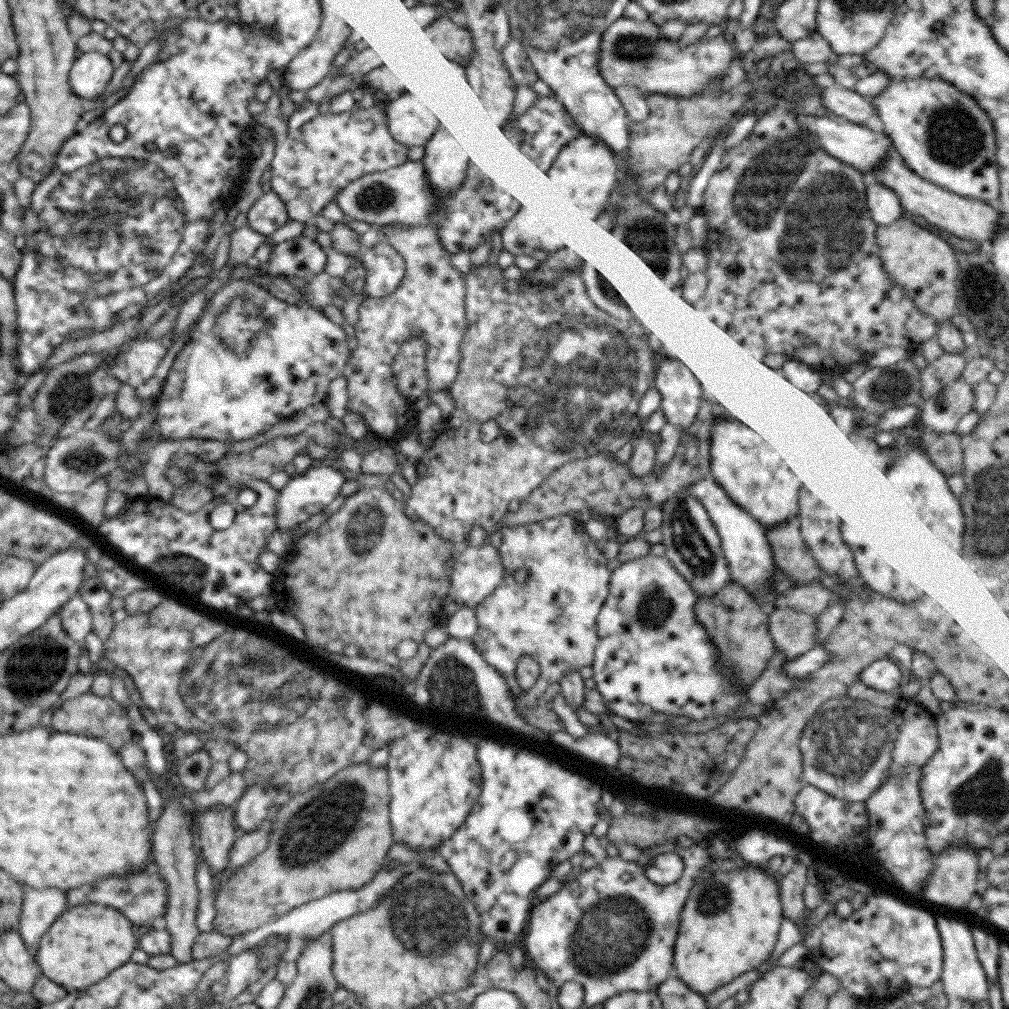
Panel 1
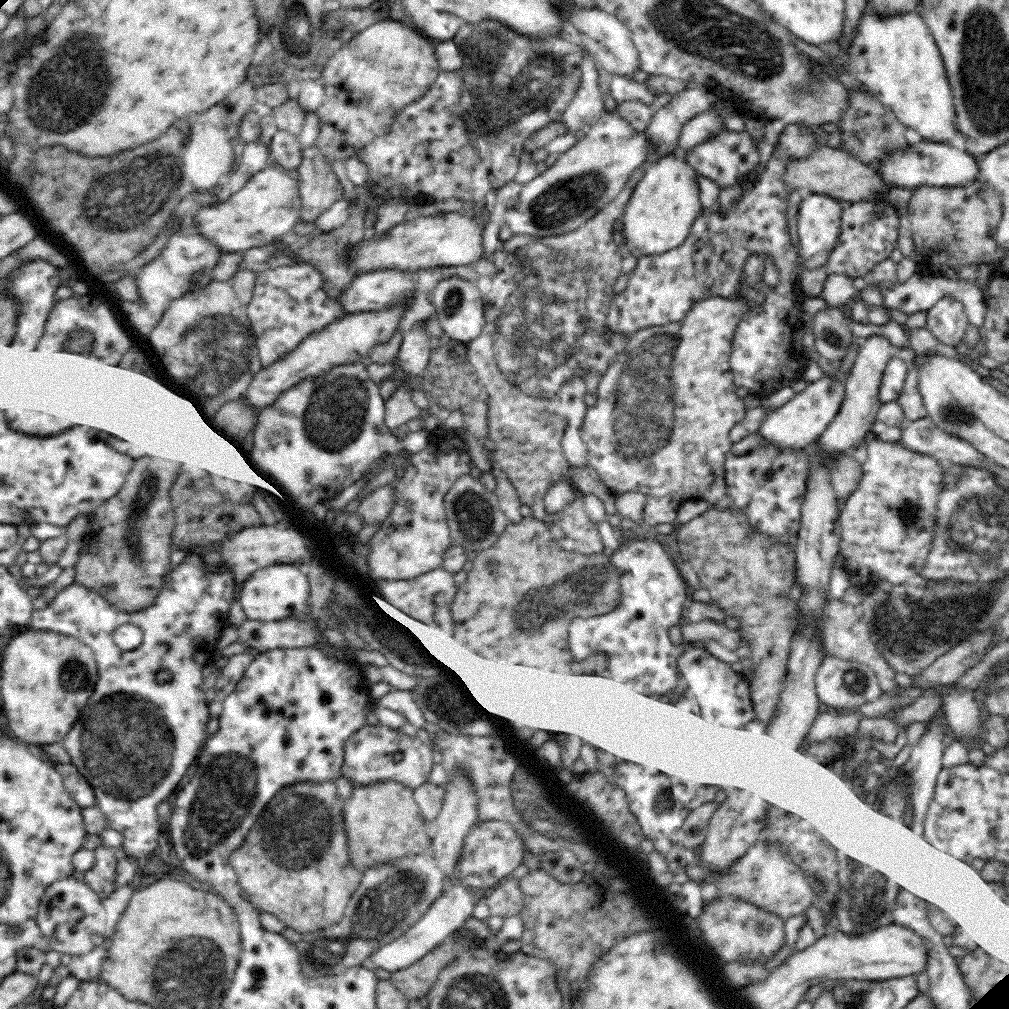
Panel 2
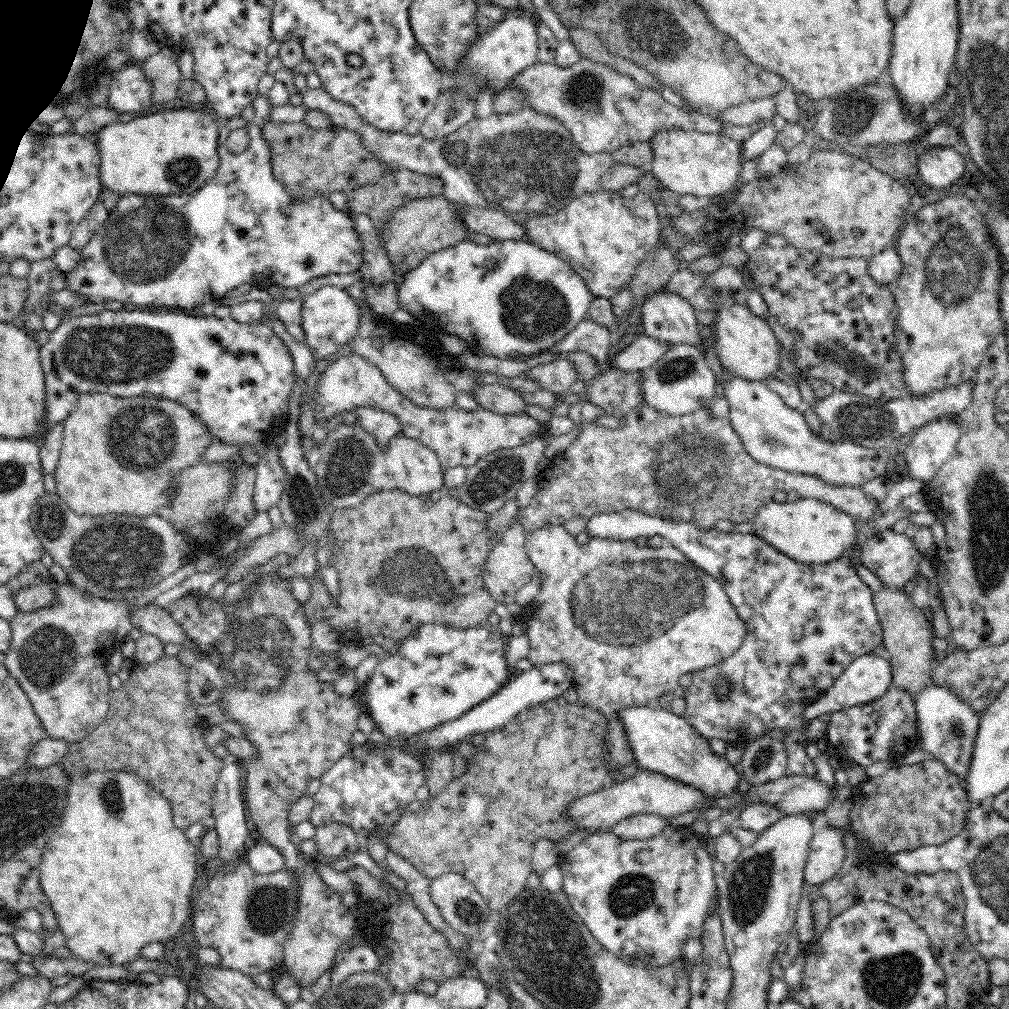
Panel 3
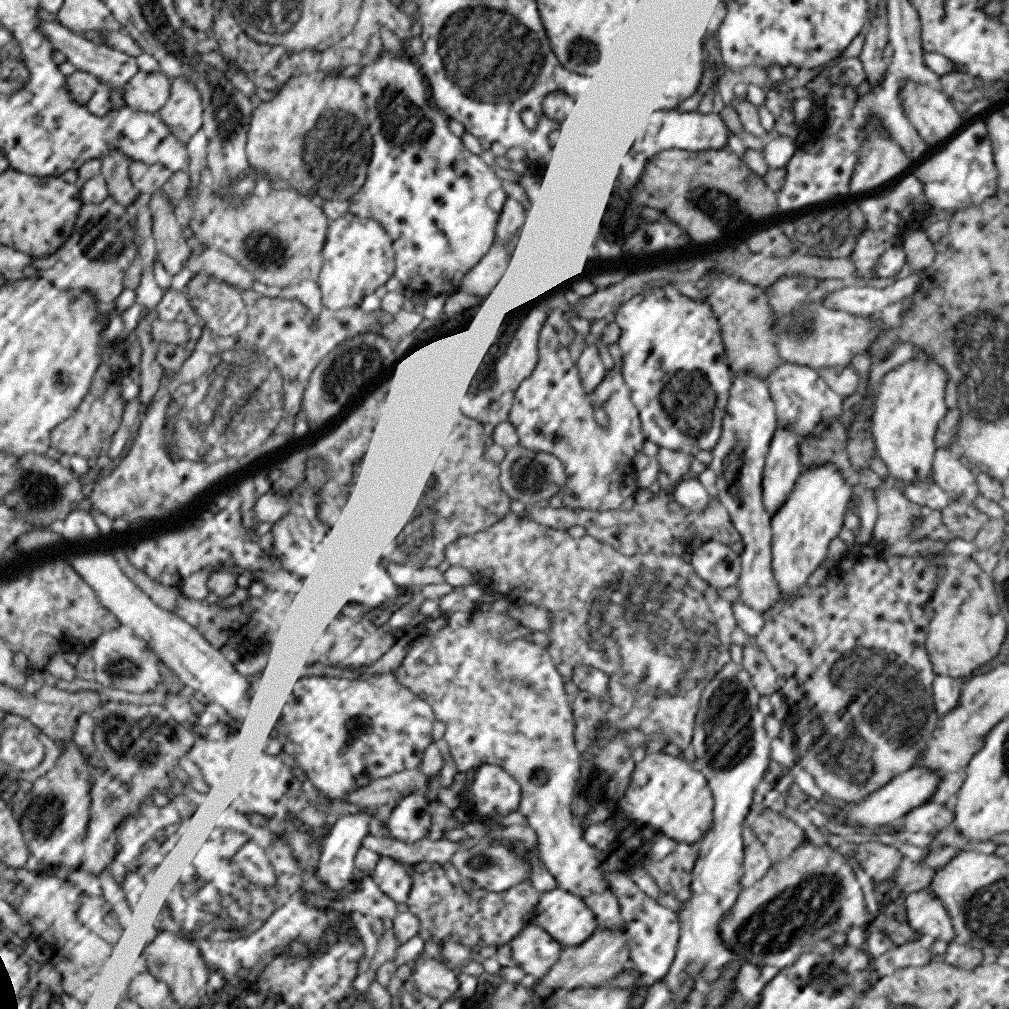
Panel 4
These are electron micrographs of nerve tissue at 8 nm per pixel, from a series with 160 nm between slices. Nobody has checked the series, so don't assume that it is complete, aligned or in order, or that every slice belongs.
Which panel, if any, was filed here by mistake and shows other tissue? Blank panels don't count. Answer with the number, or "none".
none

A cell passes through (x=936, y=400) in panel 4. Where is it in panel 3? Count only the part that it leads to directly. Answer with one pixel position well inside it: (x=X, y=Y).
(x=705, y=166)

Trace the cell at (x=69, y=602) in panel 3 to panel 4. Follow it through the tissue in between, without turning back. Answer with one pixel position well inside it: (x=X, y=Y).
(x=99, y=250)

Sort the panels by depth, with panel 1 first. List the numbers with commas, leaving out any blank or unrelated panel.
1, 4, 2, 3

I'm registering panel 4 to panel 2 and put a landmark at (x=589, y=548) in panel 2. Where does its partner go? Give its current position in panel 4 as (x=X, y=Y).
(x=445, y=550)

